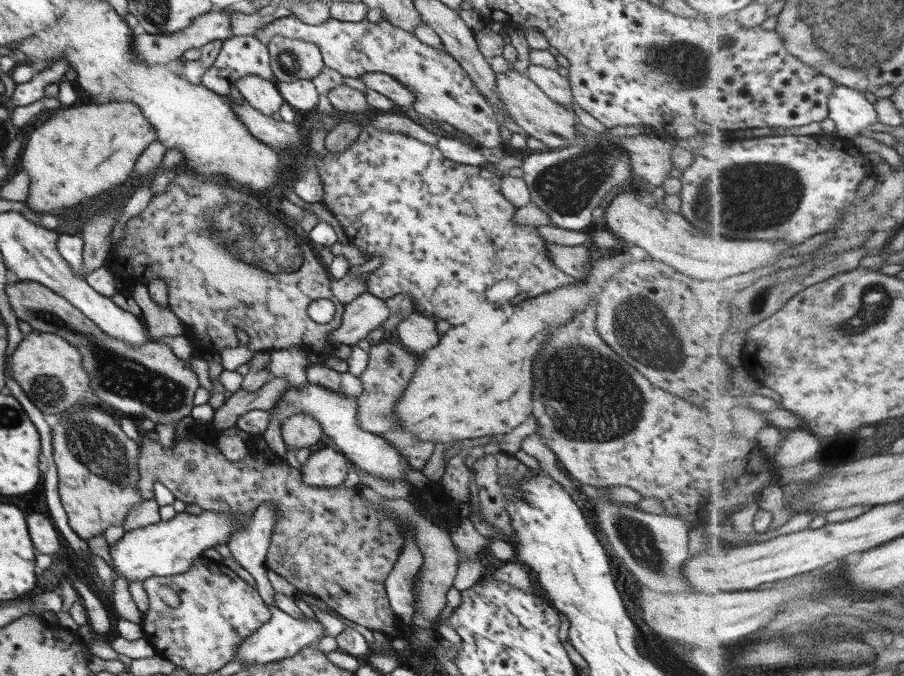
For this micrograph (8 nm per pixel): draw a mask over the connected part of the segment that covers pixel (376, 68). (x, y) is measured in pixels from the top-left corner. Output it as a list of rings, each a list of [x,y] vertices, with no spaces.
[[[289,15],[275,19],[268,23],[261,32],[255,34],[263,42],[268,42],[273,36],[279,34],[296,40],[308,41],[315,44],[320,50],[325,66],[337,70],[343,77],[359,78],[369,72],[383,72],[401,82],[408,90],[413,92],[415,101],[408,107],[408,116],[412,120],[420,120],[424,128],[432,128],[442,133],[442,128],[448,128],[448,132],[456,132],[456,136],[468,136],[468,140],[475,140],[475,144],[481,150],[483,148],[500,148],[500,123],[487,100],[468,76],[468,73],[460,66],[460,63],[450,56],[444,49],[437,49],[429,44],[424,44],[413,32],[390,24],[388,19],[381,19],[372,23],[368,19],[361,21],[341,21],[330,17],[324,24],[306,24],[297,16]]]

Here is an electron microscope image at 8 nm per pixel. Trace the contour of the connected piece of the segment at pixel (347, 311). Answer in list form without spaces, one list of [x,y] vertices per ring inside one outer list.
[[[368,292],[355,298],[350,304],[344,305],[344,315],[342,315],[342,325],[336,330],[329,332],[325,348],[312,348],[306,351],[306,358],[310,365],[324,365],[324,360],[330,357],[330,348],[338,344],[357,345],[360,340],[364,340],[372,330],[379,328],[391,316],[388,312],[387,301],[374,296]]]

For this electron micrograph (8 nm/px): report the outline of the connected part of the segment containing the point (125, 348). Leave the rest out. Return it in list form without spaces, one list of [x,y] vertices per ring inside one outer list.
[[[20,280],[5,288],[10,306],[18,321],[27,322],[34,331],[42,334],[58,335],[68,340],[80,351],[84,370],[91,376],[91,387],[94,389],[98,403],[107,403],[124,413],[146,417],[155,424],[170,424],[179,422],[184,417],[190,417],[194,407],[192,400],[194,392],[203,383],[188,368],[187,360],[178,358],[167,344],[150,340],[146,344],[128,344],[125,340],[108,336],[104,330],[84,313],[80,312],[62,296],[52,292],[51,288],[34,280]]]

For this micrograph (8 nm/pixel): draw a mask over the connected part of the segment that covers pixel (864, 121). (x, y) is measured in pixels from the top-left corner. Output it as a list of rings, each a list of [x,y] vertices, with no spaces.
[[[835,86],[829,102],[839,137],[851,139],[880,122],[876,106],[859,89]]]

